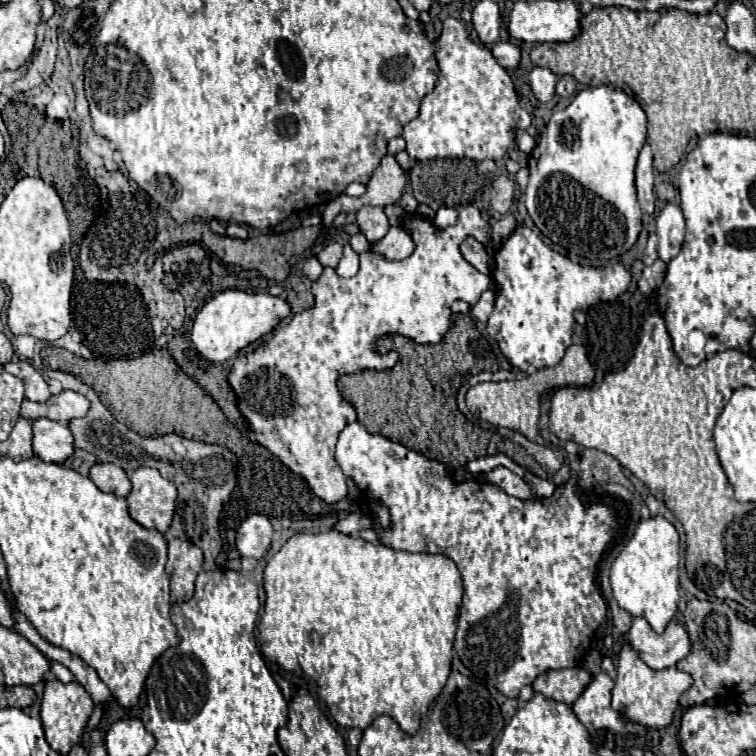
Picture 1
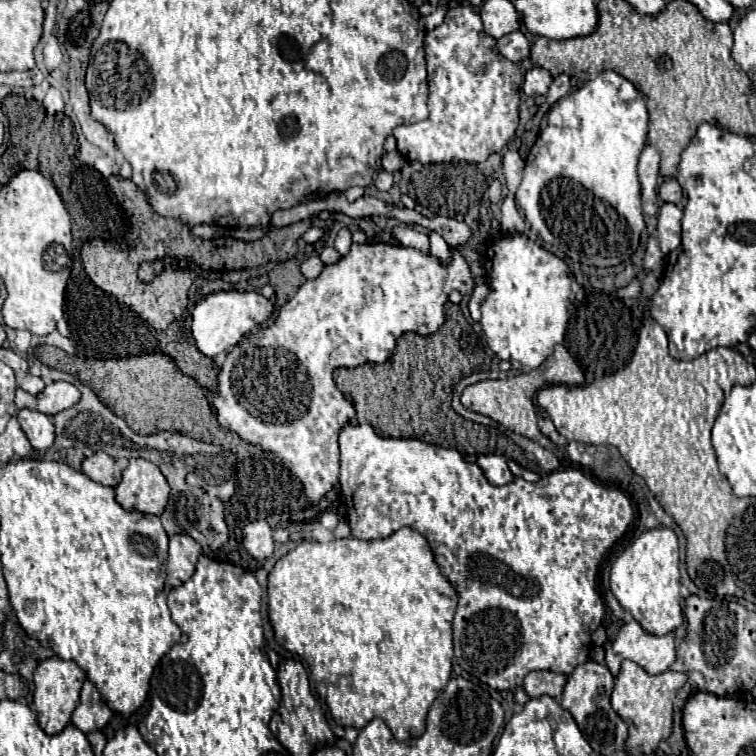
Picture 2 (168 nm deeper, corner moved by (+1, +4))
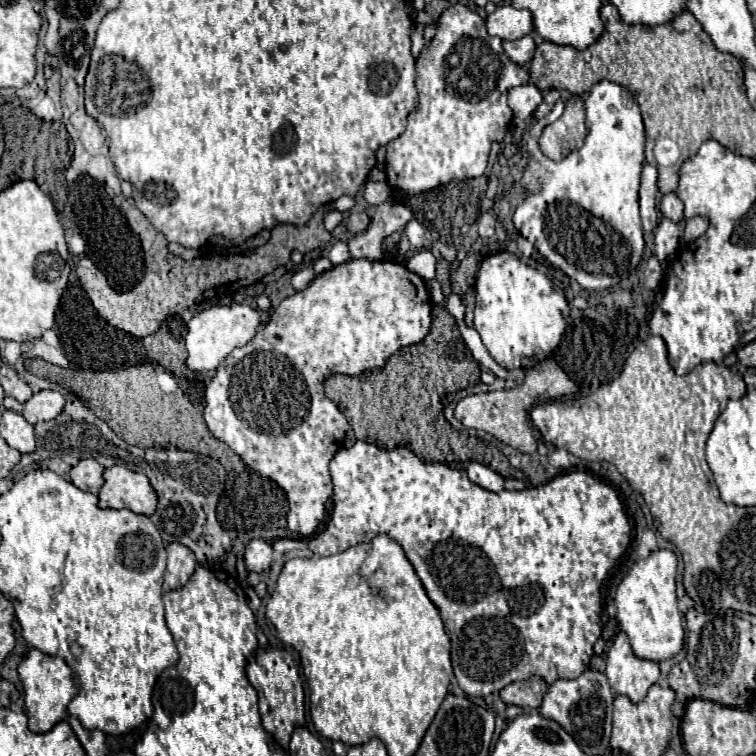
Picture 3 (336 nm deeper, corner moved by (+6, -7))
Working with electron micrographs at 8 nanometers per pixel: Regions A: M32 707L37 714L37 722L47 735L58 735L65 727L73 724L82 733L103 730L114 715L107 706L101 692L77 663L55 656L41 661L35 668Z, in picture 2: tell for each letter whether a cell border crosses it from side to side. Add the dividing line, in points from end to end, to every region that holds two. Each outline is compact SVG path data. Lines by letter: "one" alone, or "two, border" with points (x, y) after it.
A: two, border (86, 678), (80, 688), (79, 702), (70, 717), (71, 723)

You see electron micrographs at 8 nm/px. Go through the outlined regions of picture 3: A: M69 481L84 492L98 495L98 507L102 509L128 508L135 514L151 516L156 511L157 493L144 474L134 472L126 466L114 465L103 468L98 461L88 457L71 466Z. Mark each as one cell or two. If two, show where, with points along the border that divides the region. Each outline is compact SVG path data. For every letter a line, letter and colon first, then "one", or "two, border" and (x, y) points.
A: two, border (104, 468), (102, 472), (103, 482), (97, 494)

